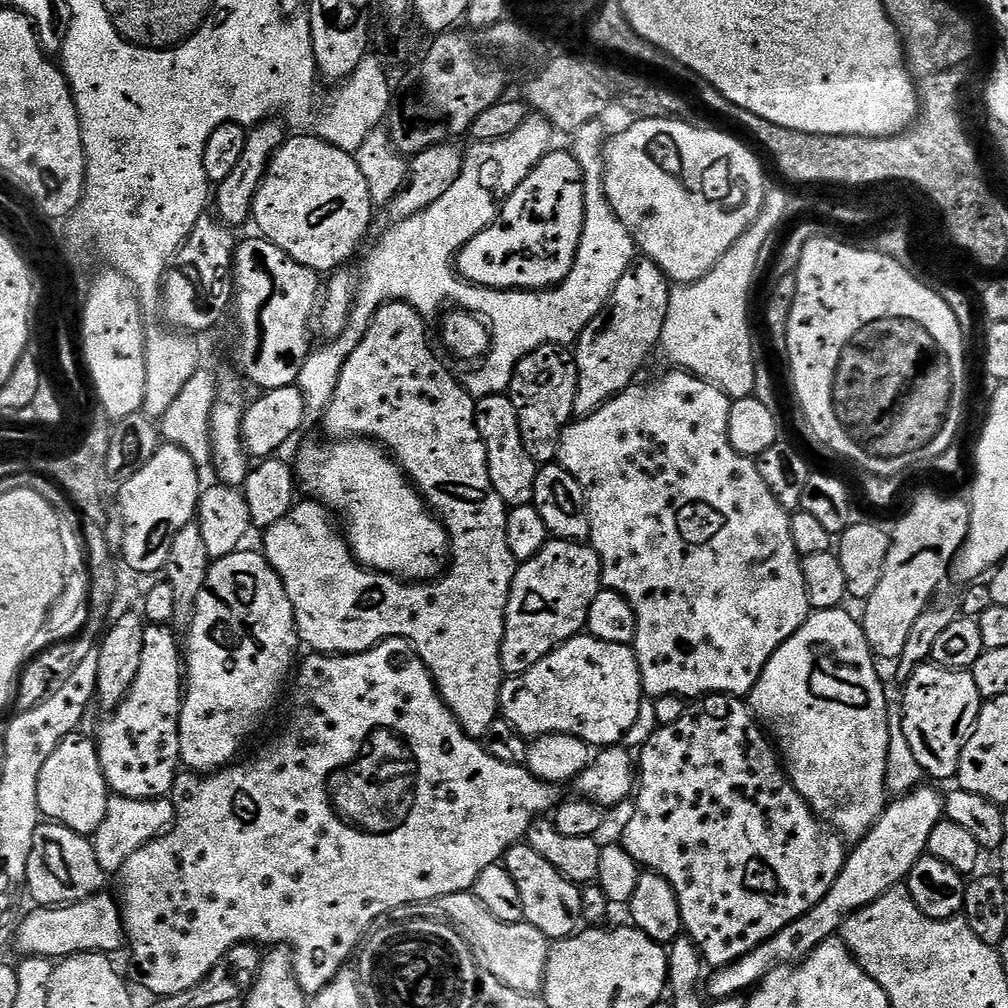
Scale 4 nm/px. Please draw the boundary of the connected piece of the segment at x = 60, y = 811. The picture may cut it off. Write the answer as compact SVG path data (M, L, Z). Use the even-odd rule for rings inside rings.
M71 732L42 766L42 774L38 774L38 806L41 817L91 837L106 818L110 789L102 774L96 741L82 733Z

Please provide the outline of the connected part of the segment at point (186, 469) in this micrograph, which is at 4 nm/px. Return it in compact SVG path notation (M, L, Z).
M161 443L154 458L128 480L119 485L120 513L124 529L122 553L130 571L162 571L168 567L170 546L178 530L197 519L200 507L201 469L186 450L172 443Z

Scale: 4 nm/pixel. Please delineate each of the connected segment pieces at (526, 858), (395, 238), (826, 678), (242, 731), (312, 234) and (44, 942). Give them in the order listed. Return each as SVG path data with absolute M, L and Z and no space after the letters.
M526 843L515 844L507 852L502 861L505 868L510 870L515 884L518 885L518 894L522 894L522 910L524 911L524 920L547 936L549 941L565 940L567 936L574 936L581 931L584 915L582 914L582 898L580 897L580 888L572 884L542 854L534 854L534 850Z
M532 118L522 122L522 126L518 126L518 130L514 130L514 134L510 134L510 138L502 138L498 142L486 142L485 144L473 143L471 147L472 149L467 149L464 165L458 174L458 182L454 182L454 186L450 186L450 190L446 190L446 194L442 194L442 198L438 198L438 202L434 202L434 206L414 214L409 220L395 221L391 225L393 228L373 246L372 253L369 254L368 261L364 264L364 273L361 271L358 276L356 301L352 307L350 322L346 326L346 330L338 338L325 343L328 344L325 348L320 348L317 352L316 349L309 351L298 381L306 402L305 425L319 425L323 421L324 411L330 406L330 398L334 398L334 390L338 390L338 378L342 374L342 366L346 366L346 358L350 358L350 354L354 354L354 350L363 342L369 322L382 305L393 304L397 300L418 310L420 315L425 318L431 318L435 312L443 313L451 306L456 310L473 312L474 315L487 322L492 333L492 346L488 355L477 367L481 368L477 372L469 374L468 380L466 379L466 387L469 394L477 398L499 396L511 389L516 364L522 358L526 358L526 354L547 344L575 345L576 341L580 339L580 335L586 330L586 326L592 323L595 316L599 316L604 311L608 300L614 294L614 286L618 286L622 274L626 274L628 267L637 259L638 249L634 238L626 230L626 226L622 226L622 222L614 214L604 193L604 157L596 154L592 160L592 168L596 173L590 176L590 186L584 189L585 222L582 226L580 248L574 258L573 268L559 287L551 287L543 291L504 291L480 288L478 285L464 280L457 272L457 253L496 219L501 205L507 197L514 194L519 183L538 166L539 160L550 151L549 145L544 145L542 141L536 140L536 124L535 119Z
M843 607L822 610L821 612L813 611L809 615L808 621L789 640L782 642L782 646L778 646L778 650L772 655L770 662L766 662L758 682L751 692L747 693L746 703L752 709L752 715L770 733L771 739L782 757L788 779L798 790L800 797L811 806L813 813L825 825L831 826L839 832L841 836L849 841L859 842L876 825L886 807L884 783L886 782L886 754L890 750L890 730L888 729L890 701L888 701L887 694L884 693L884 684L880 681L880 672L876 669L877 657L874 655L871 646L868 645L868 640L864 637L863 623L857 617L855 620L850 613L844 611Z
M247 550L211 561L208 577L202 594L198 594L196 599L194 618L192 625L186 630L186 636L186 691L183 693L180 709L180 763L187 771L211 774L227 768L241 755L239 752L244 739L275 706L284 683L287 680L289 683L290 673L297 663L296 647L301 647L302 641L296 630L290 598L278 574L268 565L263 554Z
M315 134L289 135L283 146L272 156L268 173L260 183L256 201L252 207L252 220L260 227L259 235L269 240L278 250L285 252L294 262L313 268L317 274L331 274L343 269L344 264L356 252L372 224L374 205L366 178L358 166L355 155L343 148L320 139Z
M105 894L88 896L77 904L59 906L36 906L28 917L19 921L14 937L14 948L24 956L47 956L63 958L80 952L113 954L125 947L124 917L120 905Z

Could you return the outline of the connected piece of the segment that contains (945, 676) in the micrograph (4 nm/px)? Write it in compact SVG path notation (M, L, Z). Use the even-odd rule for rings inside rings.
M921 664L904 687L904 729L910 741L910 750L918 758L925 777L936 780L957 779L962 750L976 729L980 717L982 697L971 671L940 668L937 664Z

